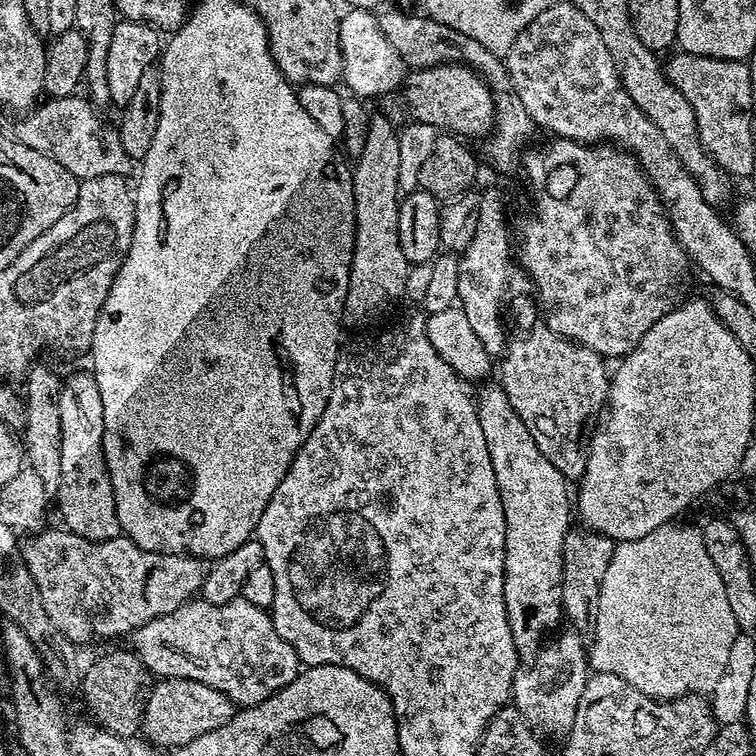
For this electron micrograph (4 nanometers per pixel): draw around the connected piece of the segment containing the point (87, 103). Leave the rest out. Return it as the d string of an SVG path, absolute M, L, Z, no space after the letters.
M79 96L45 99L12 130L16 142L56 160L82 182L98 176L129 175L134 164L124 152L117 131L100 120L99 111L87 97Z

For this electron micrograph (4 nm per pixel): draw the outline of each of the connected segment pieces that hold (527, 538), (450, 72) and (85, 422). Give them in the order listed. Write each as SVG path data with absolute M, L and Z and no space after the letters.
M499 386L484 388L475 397L478 422L482 426L482 434L486 438L486 446L490 450L490 458L494 466L494 478L498 482L498 494L502 498L502 514L506 518L506 570L504 571L504 597L506 598L506 614L510 622L510 634L514 634L516 655L521 661L535 660L546 641L561 627L564 616L563 586L563 544L570 531L568 525L568 508L570 512L570 492L565 473L551 464L546 454L538 450L538 442L530 438L530 430L526 430L526 422L510 406L510 398L506 398L504 389Z
M444 64L419 69L417 76L405 87L404 106L407 115L414 121L426 123L441 131L470 139L487 137L496 122L495 99L487 82L463 64Z
M91 371L76 372L73 376L65 375L60 385L59 409L62 410L62 486L58 493L58 501L60 500L60 516L64 519L63 527L69 532L81 536L86 540L99 542L101 540L113 540L115 536L121 535L120 523L118 522L118 514L116 513L116 499L112 493L112 479L108 473L108 463L104 457L104 419L102 418L102 394L98 394L98 382Z

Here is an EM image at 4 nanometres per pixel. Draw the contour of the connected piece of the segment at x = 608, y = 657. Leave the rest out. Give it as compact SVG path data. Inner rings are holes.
M676 522L665 524L664 527L646 534L646 538L621 540L615 545L610 566L607 567L605 577L602 579L596 630L594 639L590 644L590 668L592 672L616 674L618 678L630 682L630 686L634 686L642 694L665 702L677 700L679 696L711 694L715 690L715 686L718 685L718 680L722 677L722 672L729 661L730 648L738 635L736 619L730 610L730 601L726 598L726 586L722 582L722 574L718 574L718 566L714 566L710 554L706 554L703 531L699 527L679 528L678 525L679 523Z

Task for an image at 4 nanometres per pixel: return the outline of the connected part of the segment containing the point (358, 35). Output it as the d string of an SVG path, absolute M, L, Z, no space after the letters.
M349 7L341 15L340 45L344 63L342 84L343 87L349 88L348 92L353 97L382 96L381 98L388 98L393 95L391 92L400 83L399 88L405 83L406 65L403 58L399 56L397 45L384 33L381 21L371 11Z

